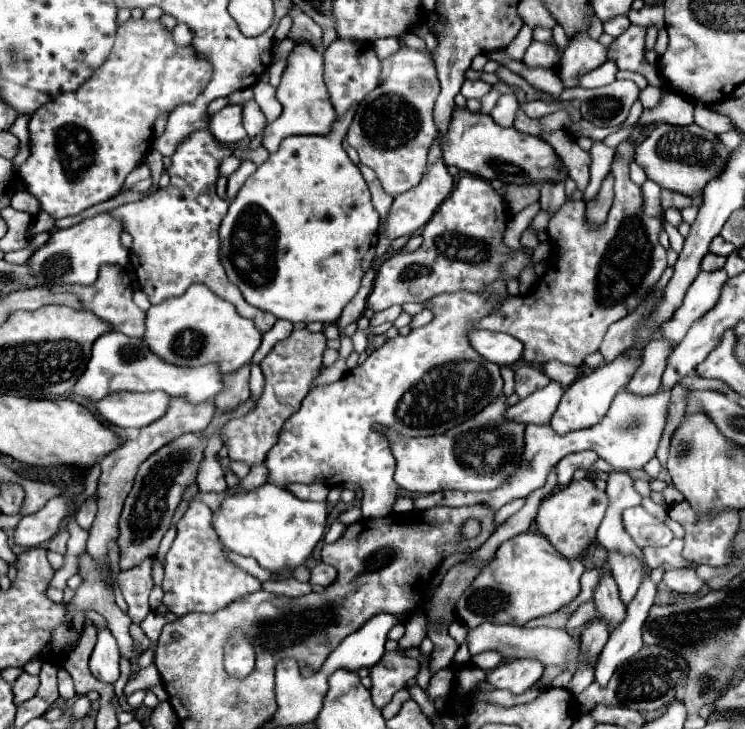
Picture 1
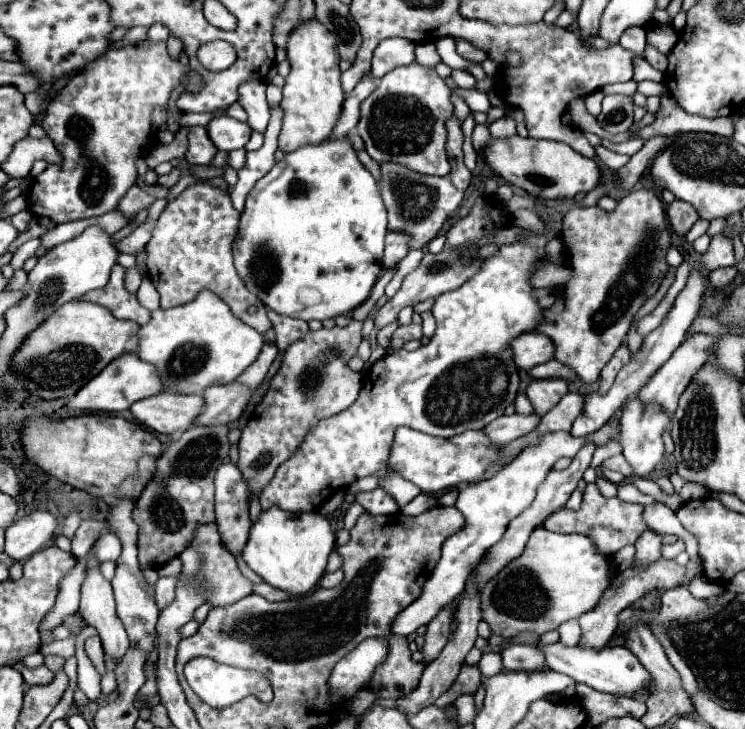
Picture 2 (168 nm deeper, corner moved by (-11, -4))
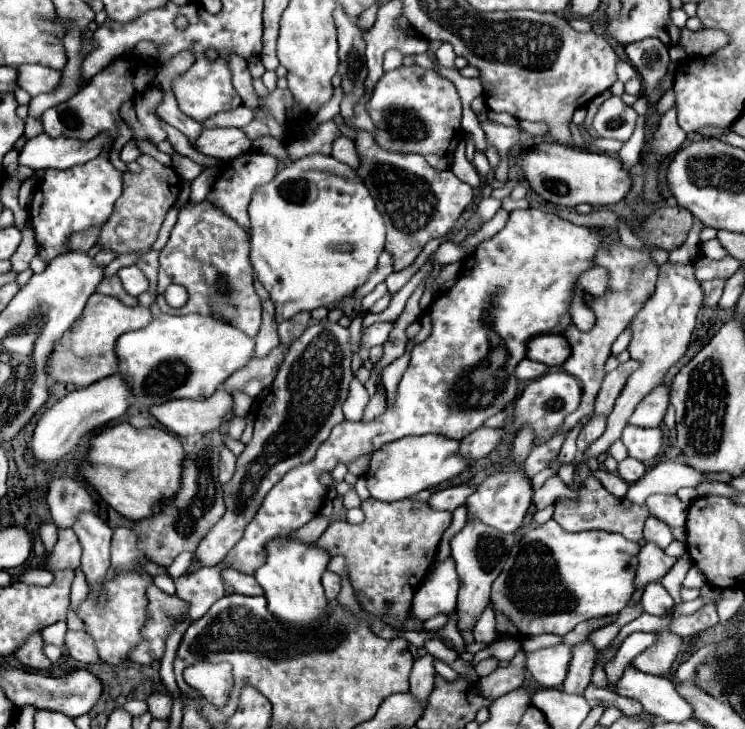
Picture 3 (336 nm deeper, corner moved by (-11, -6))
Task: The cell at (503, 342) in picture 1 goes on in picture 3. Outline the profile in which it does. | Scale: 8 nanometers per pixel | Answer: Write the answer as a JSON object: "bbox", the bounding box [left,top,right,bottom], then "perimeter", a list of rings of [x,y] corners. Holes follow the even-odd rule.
{"bbox":[526,334,570,366],"perimeter":[[[542,334],[528,342],[526,358],[546,366],[560,366],[570,356],[570,344],[560,334]]]}

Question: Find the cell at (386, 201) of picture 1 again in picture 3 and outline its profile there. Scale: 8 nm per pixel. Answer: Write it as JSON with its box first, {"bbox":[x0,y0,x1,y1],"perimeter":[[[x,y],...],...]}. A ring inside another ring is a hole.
{"bbox":[332,136,360,168],"perimeter":[[[346,136],[336,138],[336,142],[332,146],[332,156],[336,160],[352,166],[352,168],[356,168],[360,164],[360,156],[356,156],[356,144],[350,138],[346,138]]]}

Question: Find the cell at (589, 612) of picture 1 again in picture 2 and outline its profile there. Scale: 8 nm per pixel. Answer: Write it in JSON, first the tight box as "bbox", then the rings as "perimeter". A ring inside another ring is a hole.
{"bbox":[558,620,580,646],"perimeter":[[[570,620],[570,622],[564,622],[560,628],[558,628],[558,634],[560,634],[560,640],[564,646],[576,646],[578,640],[580,640],[580,626],[578,626],[578,620]]]}

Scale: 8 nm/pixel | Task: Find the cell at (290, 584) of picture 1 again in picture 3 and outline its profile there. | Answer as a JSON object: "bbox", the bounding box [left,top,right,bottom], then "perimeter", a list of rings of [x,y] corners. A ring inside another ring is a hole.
{"bbox":[224,570,264,596],"perimeter":[[[224,570],[224,580],[234,588],[236,594],[244,596],[262,596],[264,590],[260,590],[260,584],[250,574],[242,574],[238,570]]]}

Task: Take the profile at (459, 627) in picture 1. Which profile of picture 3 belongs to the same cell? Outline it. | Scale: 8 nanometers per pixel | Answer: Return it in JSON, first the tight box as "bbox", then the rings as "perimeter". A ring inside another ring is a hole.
{"bbox":[472,603,497,644],"perimeter":[[[491,603],[485,608],[472,631],[475,641],[486,644],[491,644],[497,639],[495,615],[489,606]]]}

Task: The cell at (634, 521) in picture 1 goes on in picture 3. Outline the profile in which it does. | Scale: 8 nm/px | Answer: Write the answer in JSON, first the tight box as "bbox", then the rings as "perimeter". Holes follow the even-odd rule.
{"bbox":[646,494,688,528],"perimeter":[[[652,494],[646,500],[646,506],[650,510],[650,514],[654,518],[660,518],[664,524],[668,524],[670,528],[678,528],[684,526],[686,520],[686,510],[688,506],[678,500],[676,496],[666,496],[666,494]]]}

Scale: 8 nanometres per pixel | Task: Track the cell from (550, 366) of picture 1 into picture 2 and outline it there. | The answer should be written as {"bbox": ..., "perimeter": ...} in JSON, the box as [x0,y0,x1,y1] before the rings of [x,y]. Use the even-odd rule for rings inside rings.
{"bbox":[528,360,576,380],"perimeter":[[[550,360],[546,364],[538,364],[532,370],[528,370],[528,376],[532,378],[568,378],[570,380],[576,374],[568,366],[562,366],[558,360]]]}

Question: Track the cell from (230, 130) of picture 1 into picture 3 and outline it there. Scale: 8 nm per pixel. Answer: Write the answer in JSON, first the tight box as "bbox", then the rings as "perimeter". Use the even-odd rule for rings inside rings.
{"bbox":[194,128,252,160],"perimeter":[[[204,128],[194,146],[206,156],[234,160],[252,148],[252,140],[240,128]]]}

